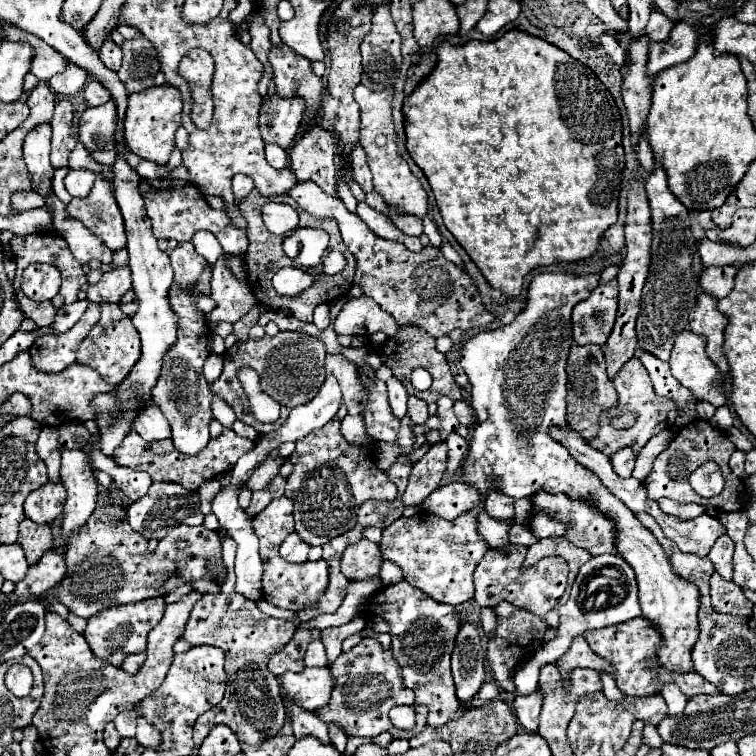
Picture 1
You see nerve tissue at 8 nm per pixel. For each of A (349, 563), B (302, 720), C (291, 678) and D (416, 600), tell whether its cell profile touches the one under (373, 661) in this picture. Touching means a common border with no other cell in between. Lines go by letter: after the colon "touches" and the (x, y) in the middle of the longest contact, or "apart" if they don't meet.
A: apart
B: touches (320, 717)
C: touches (333, 688)
D: touches (401, 675)

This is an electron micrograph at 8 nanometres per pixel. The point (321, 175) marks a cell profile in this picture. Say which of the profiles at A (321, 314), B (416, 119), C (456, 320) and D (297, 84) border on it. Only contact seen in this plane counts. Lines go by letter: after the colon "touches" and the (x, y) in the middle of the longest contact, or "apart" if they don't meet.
A: apart
B: apart
C: touches (319, 187)
D: touches (310, 128)

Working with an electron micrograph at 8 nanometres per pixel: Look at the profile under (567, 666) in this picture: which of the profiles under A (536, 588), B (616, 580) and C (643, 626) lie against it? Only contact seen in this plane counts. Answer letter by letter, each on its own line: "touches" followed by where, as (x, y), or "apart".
A: apart
B: touches (569, 648)
C: touches (600, 655)

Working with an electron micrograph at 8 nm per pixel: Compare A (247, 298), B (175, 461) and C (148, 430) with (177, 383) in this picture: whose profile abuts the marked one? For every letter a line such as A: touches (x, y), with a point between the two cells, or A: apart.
A: touches (205, 326)
B: touches (186, 453)
C: touches (164, 416)

